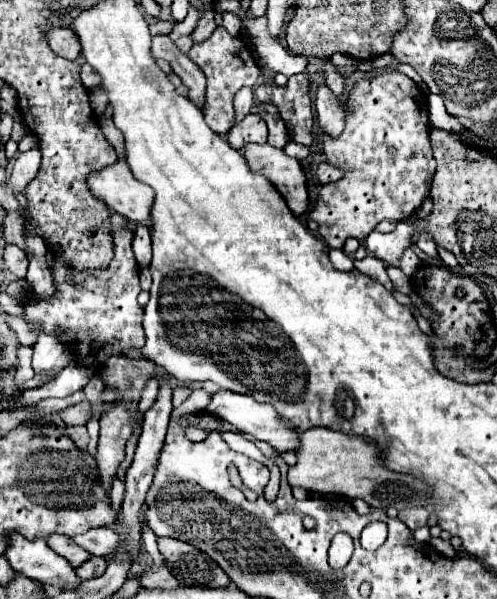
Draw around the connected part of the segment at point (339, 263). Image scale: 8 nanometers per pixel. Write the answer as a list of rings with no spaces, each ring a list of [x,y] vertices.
[[[330,250],[330,260],[334,264],[334,268],[350,272],[354,268],[354,260],[350,256],[346,256],[342,250]]]

